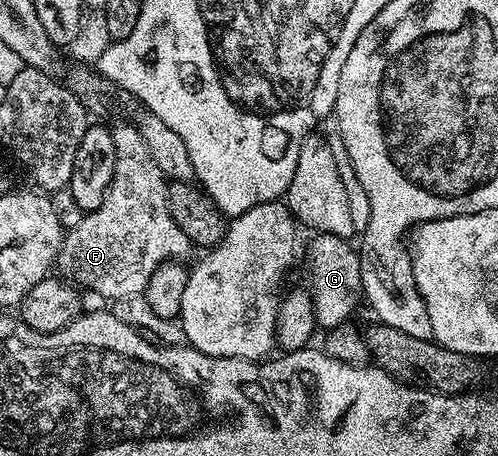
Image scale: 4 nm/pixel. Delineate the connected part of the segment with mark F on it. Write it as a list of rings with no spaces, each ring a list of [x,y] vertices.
[[[123,123],[111,129],[115,139],[115,175],[107,195],[99,207],[82,216],[82,221],[70,229],[68,226],[55,266],[64,280],[113,301],[140,298],[158,267],[166,261],[180,262],[191,250],[191,242],[176,226],[168,209],[167,179],[155,167],[143,135],[139,135],[136,124],[119,124]]]

